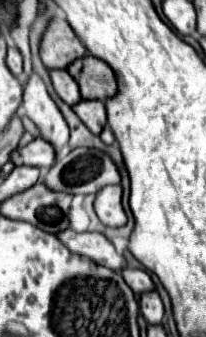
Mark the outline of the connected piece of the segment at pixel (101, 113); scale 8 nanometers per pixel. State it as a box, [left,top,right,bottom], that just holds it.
[73,101,107,135]

